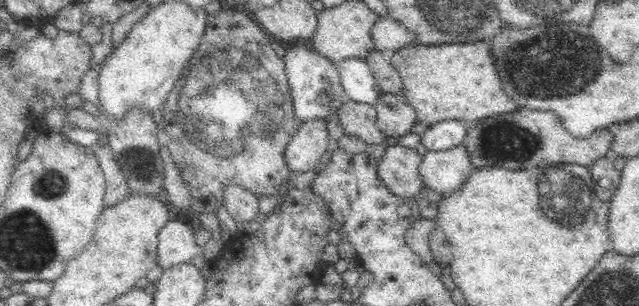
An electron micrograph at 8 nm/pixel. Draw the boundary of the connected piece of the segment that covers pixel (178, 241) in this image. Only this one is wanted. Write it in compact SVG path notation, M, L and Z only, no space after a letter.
M169 220L158 233L156 263L166 270L202 255L203 246L195 242L196 236L194 230L185 223Z

